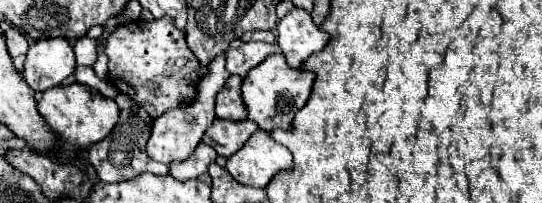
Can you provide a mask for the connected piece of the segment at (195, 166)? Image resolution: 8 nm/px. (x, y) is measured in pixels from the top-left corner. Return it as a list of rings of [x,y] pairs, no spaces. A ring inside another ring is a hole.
[[[200,142],[196,146],[196,150],[190,154],[190,158],[170,164],[170,176],[174,180],[180,180],[180,182],[198,178],[198,176],[202,176],[208,170],[208,164],[214,158],[216,158],[216,152],[210,146],[206,146],[204,142]]]

